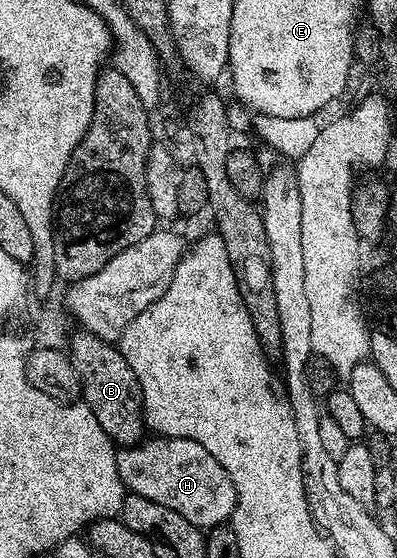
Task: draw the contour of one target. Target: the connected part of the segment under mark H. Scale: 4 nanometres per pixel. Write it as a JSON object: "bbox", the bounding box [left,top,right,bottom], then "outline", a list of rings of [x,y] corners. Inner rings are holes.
{"bbox":[115,437,235,529],"outline":[[[149,437],[131,447],[120,448],[115,455],[116,463],[122,488],[129,487],[125,489],[139,497],[147,497],[147,501],[155,501],[155,505],[167,505],[167,509],[175,509],[175,513],[179,513],[179,517],[187,517],[191,525],[208,529],[222,526],[226,521],[232,520],[235,506],[233,488],[228,478],[223,477],[221,466],[213,462],[211,453],[207,453],[207,449],[199,445],[199,441]]]}

